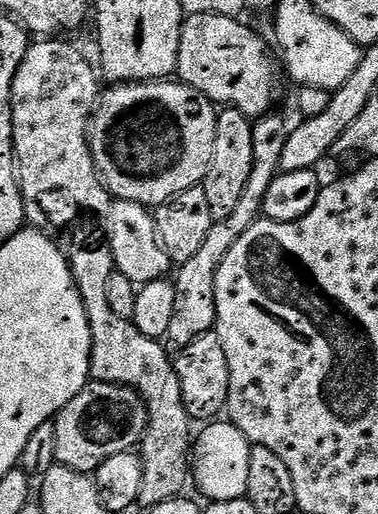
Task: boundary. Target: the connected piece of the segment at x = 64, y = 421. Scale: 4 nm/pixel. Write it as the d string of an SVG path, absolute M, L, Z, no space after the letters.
M90 381L62 410L53 422L56 465L92 475L110 456L134 449L145 435L149 413L145 401L126 386L114 382Z

